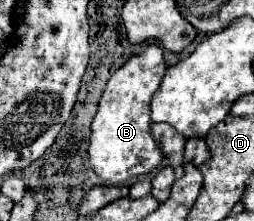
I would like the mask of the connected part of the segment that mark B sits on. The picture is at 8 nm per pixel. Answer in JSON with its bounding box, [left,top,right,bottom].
[88,44,166,184]

